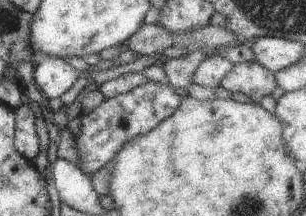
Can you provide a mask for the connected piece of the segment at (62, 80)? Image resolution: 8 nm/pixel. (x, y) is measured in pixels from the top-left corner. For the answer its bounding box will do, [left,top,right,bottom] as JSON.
[34,57,78,99]

